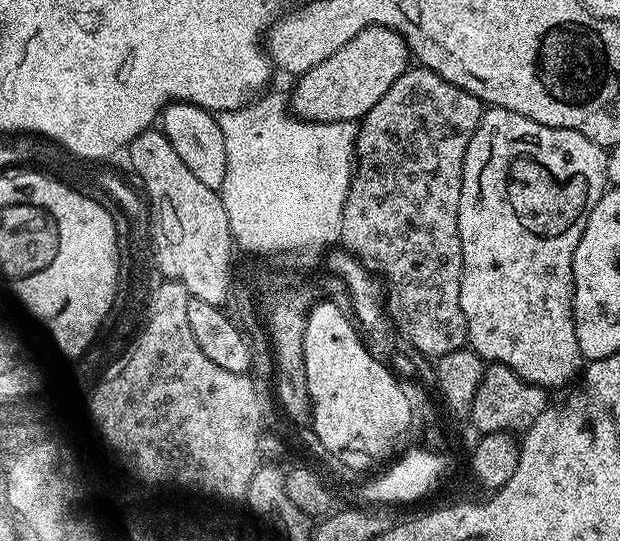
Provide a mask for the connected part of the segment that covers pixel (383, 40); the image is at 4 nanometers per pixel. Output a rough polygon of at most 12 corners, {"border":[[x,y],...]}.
{"border":[[385,26],[295,79],[306,122],[359,123],[410,69]]}

